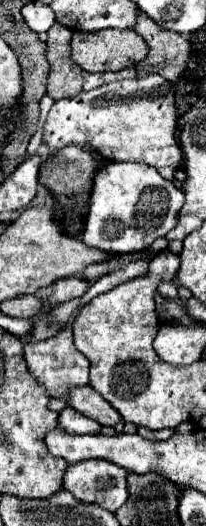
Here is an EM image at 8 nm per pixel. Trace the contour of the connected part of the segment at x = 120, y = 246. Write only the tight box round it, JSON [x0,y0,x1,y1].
[84,164,184,254]

